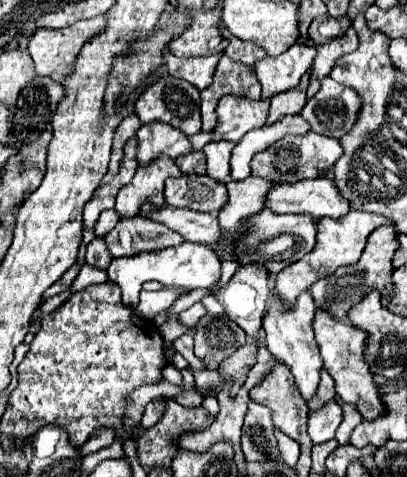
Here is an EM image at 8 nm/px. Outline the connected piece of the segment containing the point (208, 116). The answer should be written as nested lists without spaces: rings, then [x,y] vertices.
[[[223,55],[219,65],[217,65],[213,83],[201,91],[203,131],[211,131],[215,127],[217,101],[227,93],[237,93],[237,95],[245,95],[249,99],[259,99],[261,87],[257,83],[257,79],[253,77],[253,67],[235,63]]]

